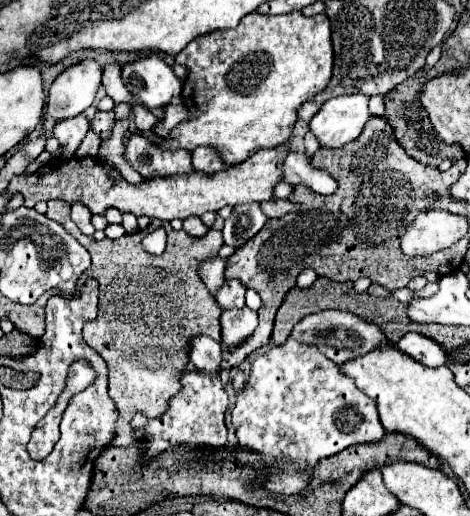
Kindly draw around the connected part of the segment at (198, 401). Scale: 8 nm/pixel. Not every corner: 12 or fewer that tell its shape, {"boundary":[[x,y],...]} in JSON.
{"boundary":[[184,372],[160,420],[134,416],[146,460],[172,444],[226,444],[228,394],[218,376]]}

